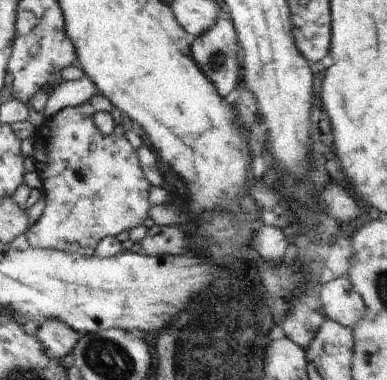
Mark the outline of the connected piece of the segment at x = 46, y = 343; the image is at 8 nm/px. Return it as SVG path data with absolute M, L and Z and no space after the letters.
M48 319L43 320L35 334L38 344L52 360L62 360L64 356L71 354L82 335L60 320Z

